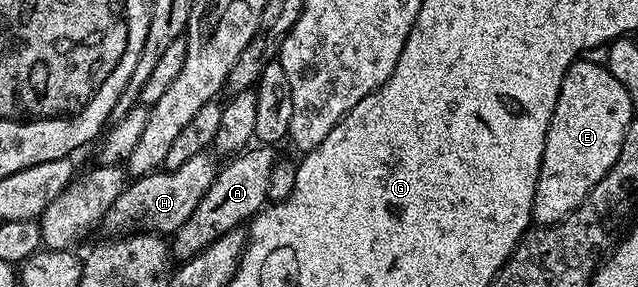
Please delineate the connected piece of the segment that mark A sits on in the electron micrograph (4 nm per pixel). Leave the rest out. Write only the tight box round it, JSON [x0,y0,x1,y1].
[170,143,278,260]

